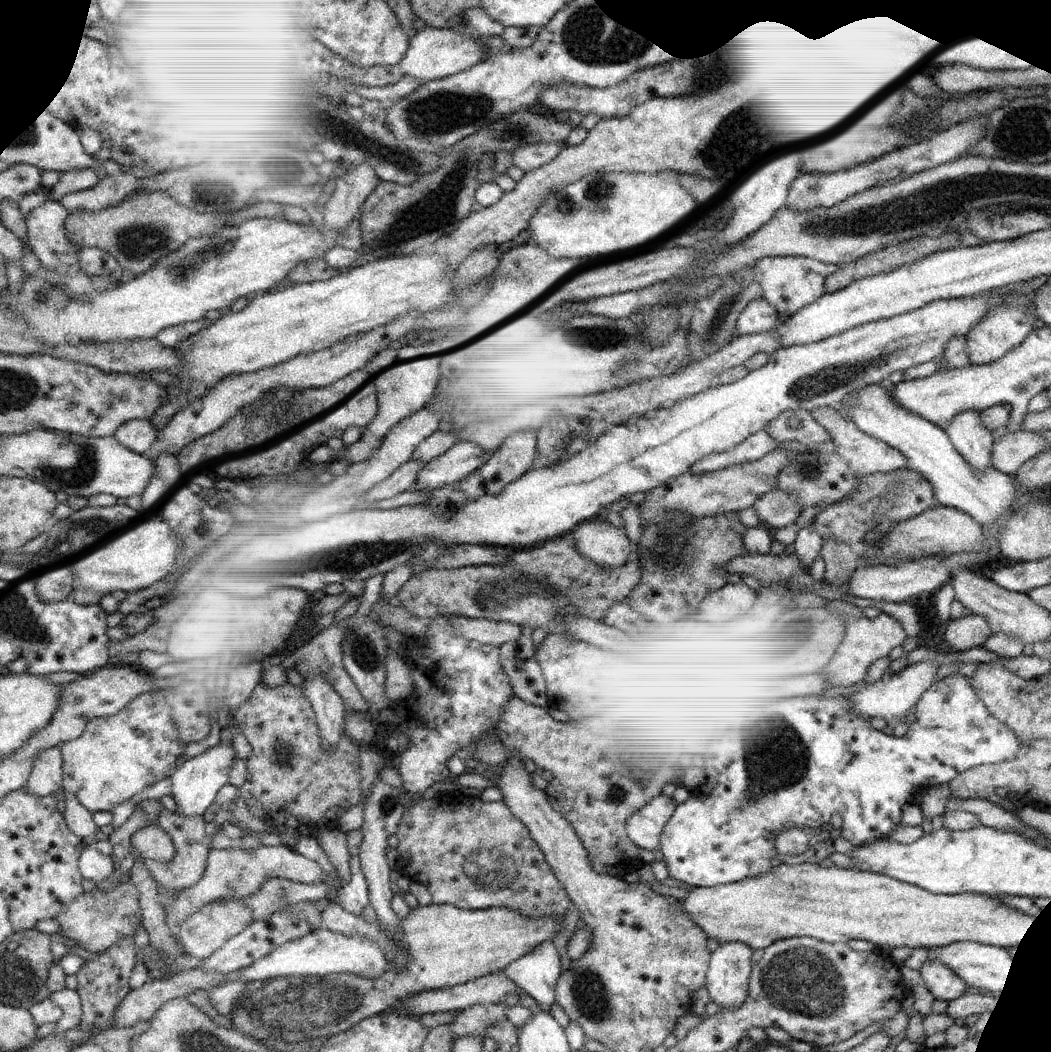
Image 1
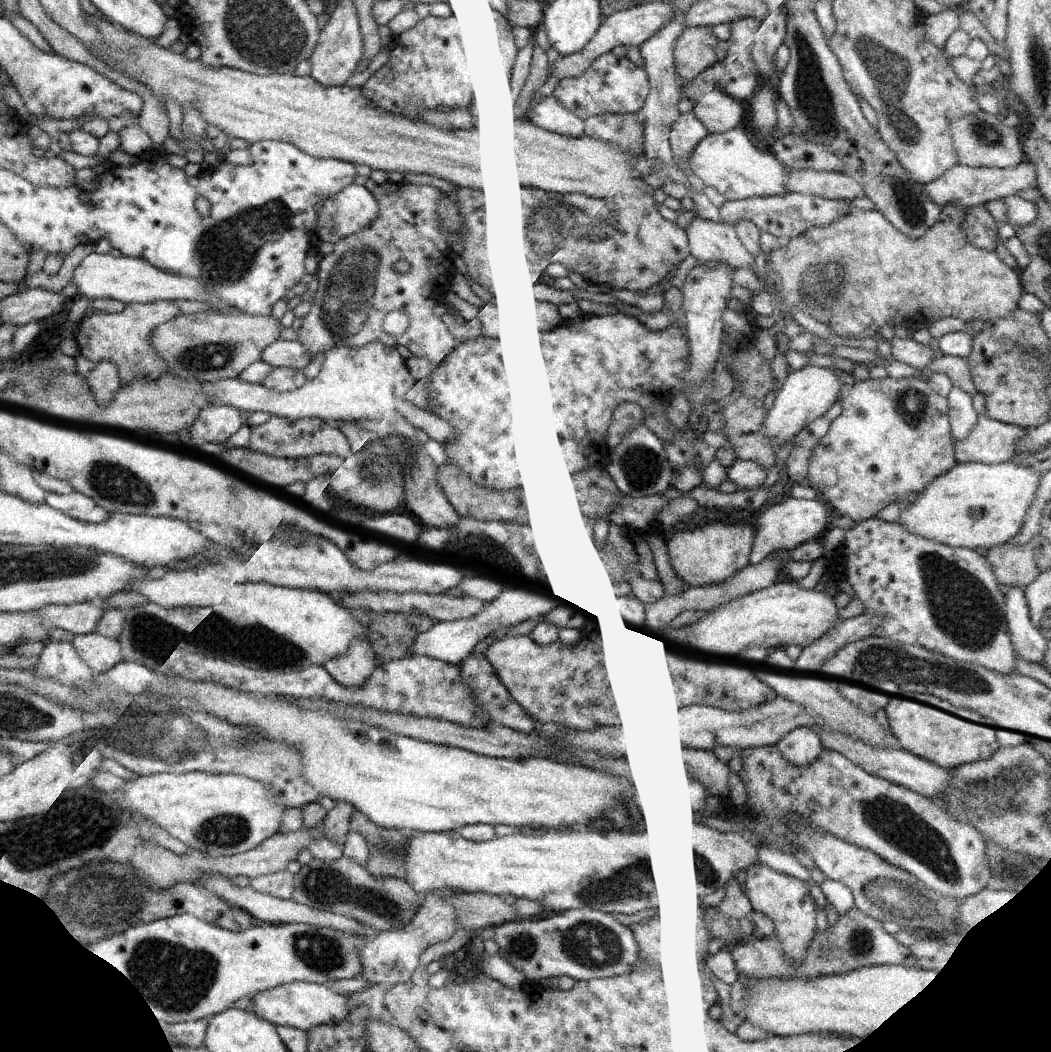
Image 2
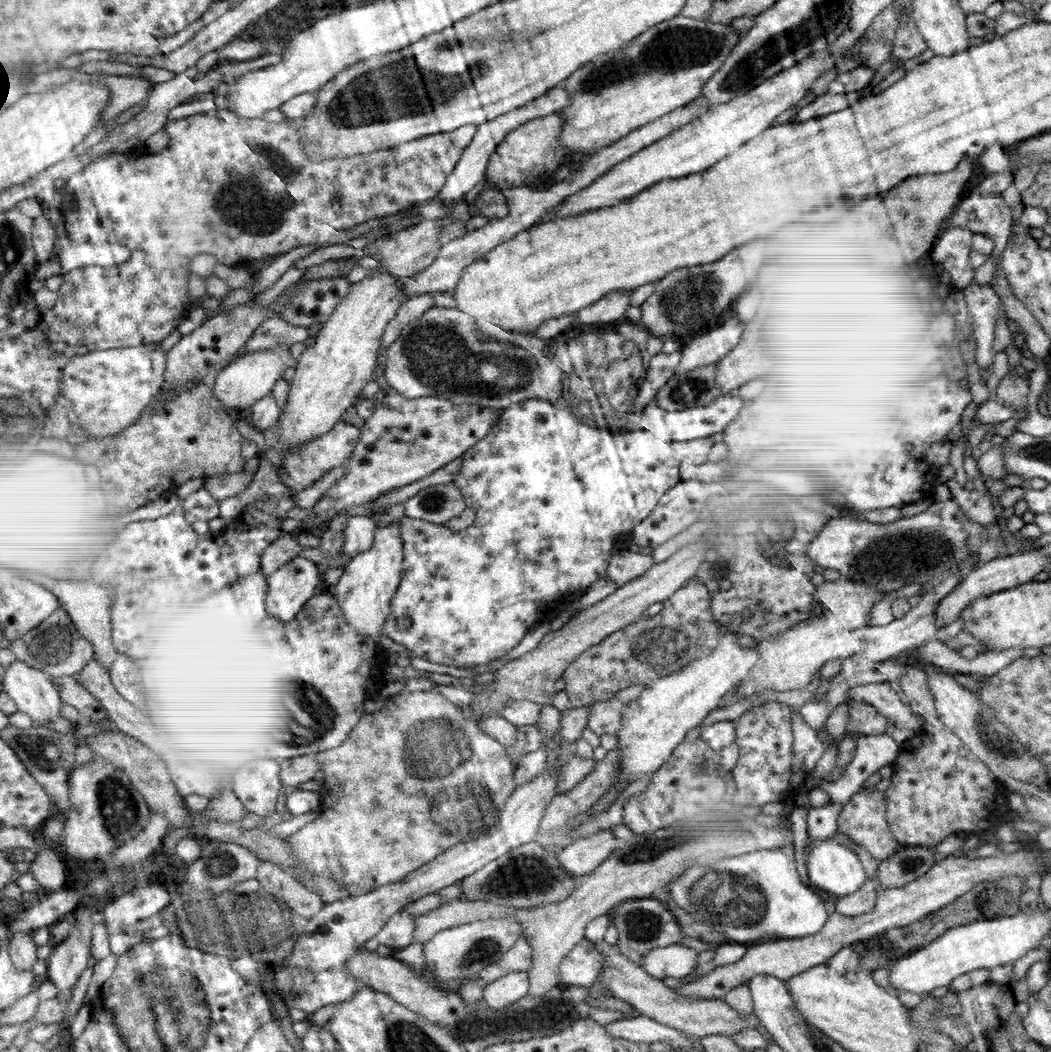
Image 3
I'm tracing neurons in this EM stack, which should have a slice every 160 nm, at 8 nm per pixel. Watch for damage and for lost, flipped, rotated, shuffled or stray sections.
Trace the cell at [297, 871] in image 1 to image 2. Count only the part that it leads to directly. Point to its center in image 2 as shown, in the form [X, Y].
[708, 240]

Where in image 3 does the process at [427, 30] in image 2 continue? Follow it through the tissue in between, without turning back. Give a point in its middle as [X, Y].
[863, 719]

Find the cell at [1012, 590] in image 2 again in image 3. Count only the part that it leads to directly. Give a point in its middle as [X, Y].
[21, 605]

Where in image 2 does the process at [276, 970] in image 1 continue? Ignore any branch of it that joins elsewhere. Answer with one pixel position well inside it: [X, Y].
[730, 162]

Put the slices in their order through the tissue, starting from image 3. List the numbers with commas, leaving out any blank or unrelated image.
3, 2, 1

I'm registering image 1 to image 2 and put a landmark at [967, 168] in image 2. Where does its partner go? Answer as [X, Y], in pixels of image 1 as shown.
[132, 1031]

